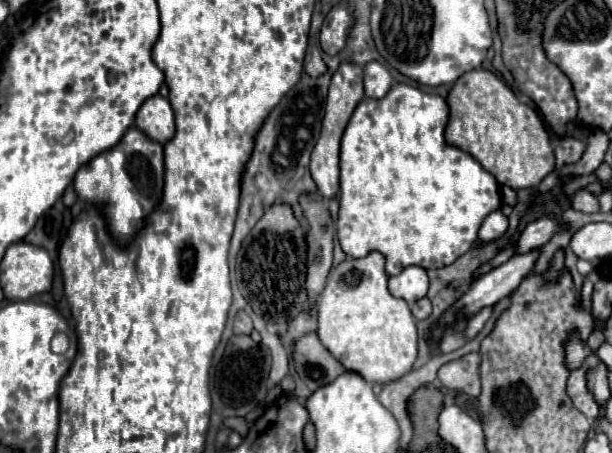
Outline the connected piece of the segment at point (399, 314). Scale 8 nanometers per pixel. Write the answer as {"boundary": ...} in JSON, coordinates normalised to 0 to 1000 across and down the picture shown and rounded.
{"boundary":[[[618,554],[592,572],[565,572],[536,607],[533,638],[520,664],[520,744],[539,784],[569,819],[588,823],[601,845],[637,845],[663,828],[683,779],[680,713],[663,664],[647,660],[634,642],[634,607],[627,598],[627,563]]]}

